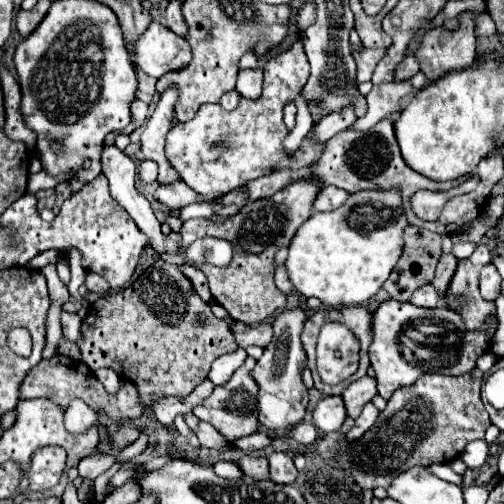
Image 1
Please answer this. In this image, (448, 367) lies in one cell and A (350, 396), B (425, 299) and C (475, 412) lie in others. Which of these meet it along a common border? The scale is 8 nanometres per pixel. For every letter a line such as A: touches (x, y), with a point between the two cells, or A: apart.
A: touches (376, 385)
B: touches (424, 307)
C: touches (427, 374)

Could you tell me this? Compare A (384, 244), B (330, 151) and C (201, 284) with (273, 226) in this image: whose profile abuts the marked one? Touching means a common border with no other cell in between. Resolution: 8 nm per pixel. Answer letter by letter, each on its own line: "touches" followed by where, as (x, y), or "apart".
A: touches (299, 227)
B: touches (285, 187)
C: touches (208, 281)

